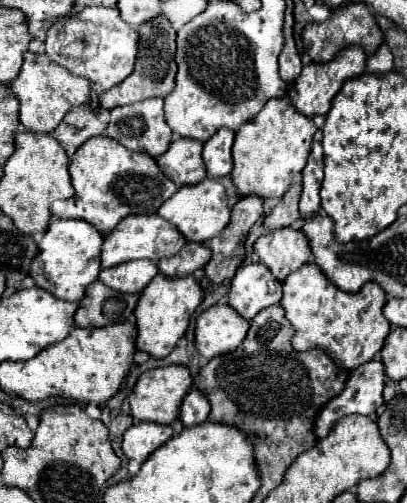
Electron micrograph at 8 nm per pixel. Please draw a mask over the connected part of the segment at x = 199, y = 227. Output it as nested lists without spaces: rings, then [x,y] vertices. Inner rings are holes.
[[[205,178],[203,182],[199,182],[195,186],[179,188],[169,200],[165,200],[161,204],[157,214],[161,218],[169,220],[171,224],[175,224],[179,228],[179,232],[189,242],[205,242],[209,238],[215,238],[217,234],[223,232],[223,228],[229,224],[229,218],[231,218],[231,210],[229,210],[225,188],[213,178]]]

